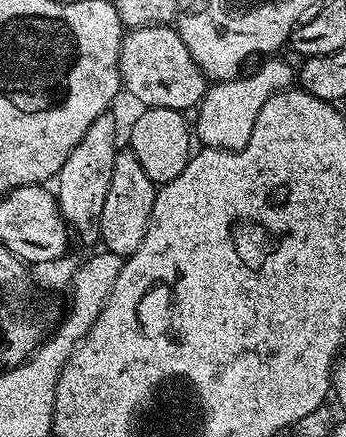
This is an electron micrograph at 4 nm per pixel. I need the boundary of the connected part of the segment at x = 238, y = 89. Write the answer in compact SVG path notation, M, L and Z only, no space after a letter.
M267 57L252 75L240 74L234 79L215 81L208 86L193 115L193 131L203 147L220 147L226 151L240 151L253 137L253 125L261 105L273 97L273 93L286 91L296 82L297 71L279 57Z

